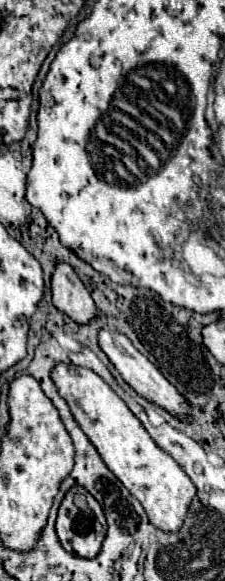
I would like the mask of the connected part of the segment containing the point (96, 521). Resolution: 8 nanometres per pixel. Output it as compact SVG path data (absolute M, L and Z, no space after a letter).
M83 487L69 489L69 493L65 495L65 499L59 507L55 527L57 527L57 535L59 535L61 545L71 555L77 555L83 559L93 559L101 551L101 543L103 543L105 533L107 533L107 521L105 521L101 505Z

